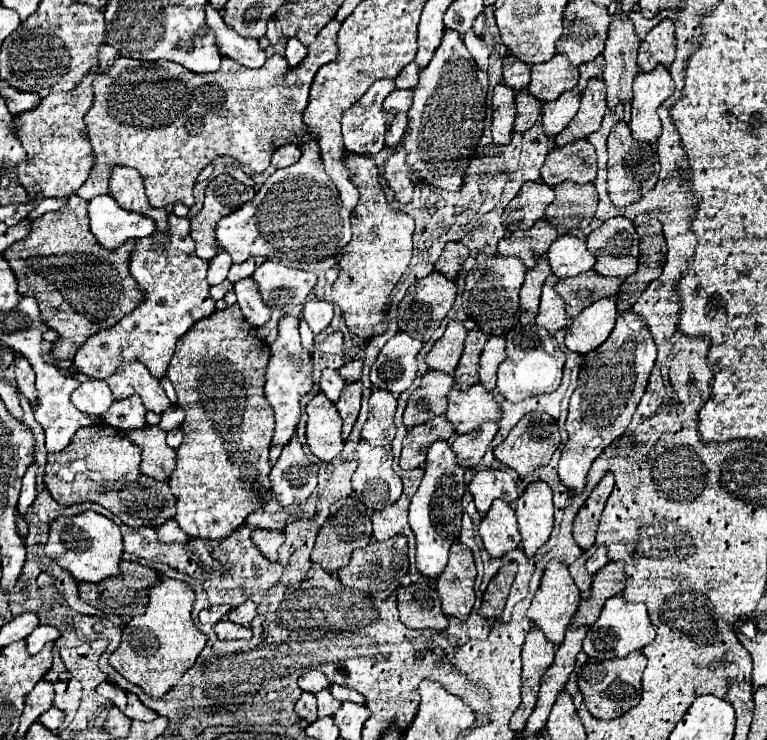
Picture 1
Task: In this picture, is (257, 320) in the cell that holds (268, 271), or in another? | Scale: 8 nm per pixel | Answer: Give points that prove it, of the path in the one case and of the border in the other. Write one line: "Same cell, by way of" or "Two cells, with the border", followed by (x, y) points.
Two cells, with the border (251, 277), (251, 280), (259, 286), (259, 294), (267, 308), (269, 308), (271, 318)

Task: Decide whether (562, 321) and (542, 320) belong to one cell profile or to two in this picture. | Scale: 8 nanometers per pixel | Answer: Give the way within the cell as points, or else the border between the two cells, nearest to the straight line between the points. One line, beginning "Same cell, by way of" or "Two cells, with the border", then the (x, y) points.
Same cell, by way of (553, 316)

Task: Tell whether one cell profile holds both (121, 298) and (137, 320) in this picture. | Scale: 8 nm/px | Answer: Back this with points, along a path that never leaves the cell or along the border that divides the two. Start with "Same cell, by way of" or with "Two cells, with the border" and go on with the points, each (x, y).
Two cells, with the border (116, 324), (119, 320), (123, 319), (124, 315), (132, 312), (132, 309), (135, 309), (136, 305), (140, 304), (140, 301), (143, 301), (142, 293)

